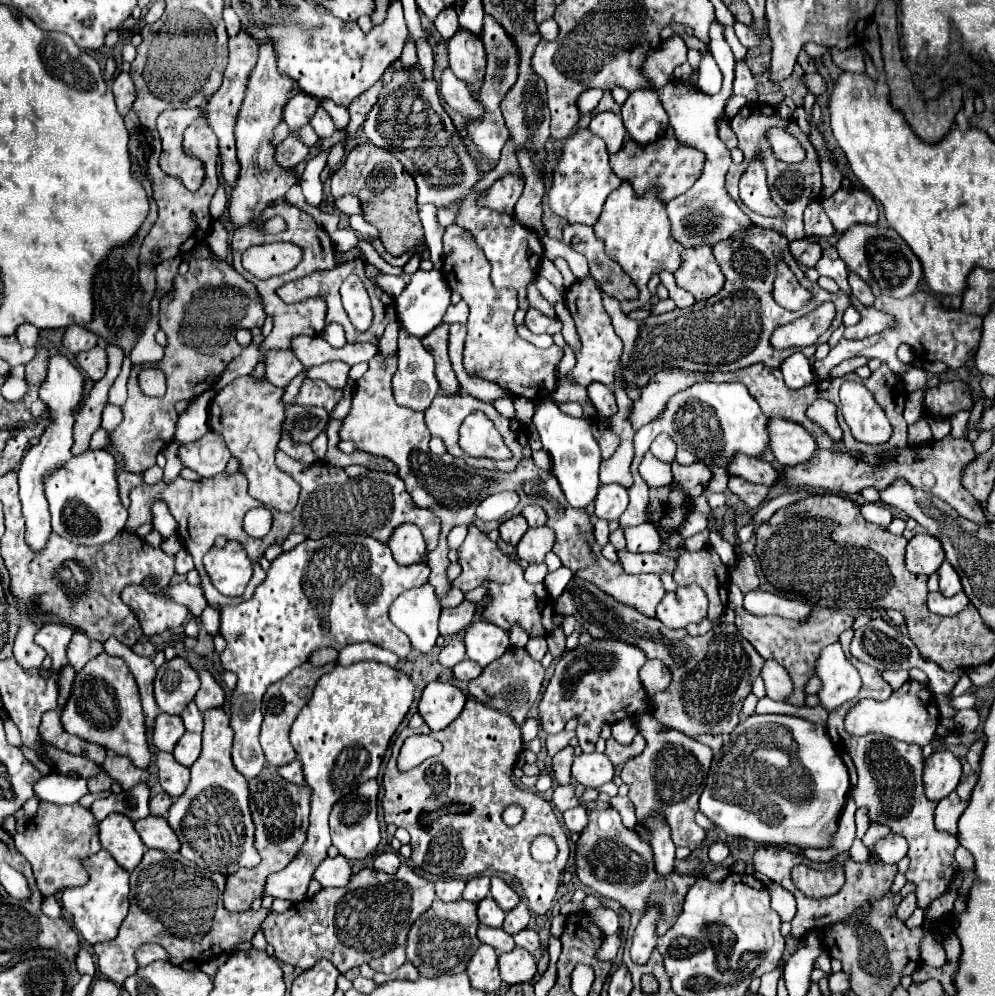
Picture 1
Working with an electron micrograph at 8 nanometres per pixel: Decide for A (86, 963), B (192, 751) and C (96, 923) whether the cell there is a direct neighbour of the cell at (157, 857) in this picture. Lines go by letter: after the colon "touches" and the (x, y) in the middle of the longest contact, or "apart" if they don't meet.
A: touches (95, 961)
B: apart
C: touches (125, 916)

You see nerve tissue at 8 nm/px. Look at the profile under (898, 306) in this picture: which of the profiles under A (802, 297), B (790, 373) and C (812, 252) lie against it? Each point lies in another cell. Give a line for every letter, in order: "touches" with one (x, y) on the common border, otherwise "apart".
A: apart
B: touches (814, 373)
C: apart

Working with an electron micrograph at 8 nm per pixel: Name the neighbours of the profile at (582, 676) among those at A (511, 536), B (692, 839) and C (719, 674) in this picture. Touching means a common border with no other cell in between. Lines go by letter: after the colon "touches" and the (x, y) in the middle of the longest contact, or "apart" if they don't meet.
A: apart
B: touches (642, 715)
C: touches (624, 642)

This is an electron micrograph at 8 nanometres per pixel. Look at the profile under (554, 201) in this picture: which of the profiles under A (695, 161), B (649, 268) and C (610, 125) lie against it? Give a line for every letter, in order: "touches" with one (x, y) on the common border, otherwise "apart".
A: touches (612, 169)
B: touches (605, 202)
C: touches (600, 138)

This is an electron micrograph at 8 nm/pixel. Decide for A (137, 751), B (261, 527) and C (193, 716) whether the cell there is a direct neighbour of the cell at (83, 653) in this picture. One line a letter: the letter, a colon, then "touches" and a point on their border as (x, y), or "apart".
A: touches (89, 660)
B: apart
C: apart

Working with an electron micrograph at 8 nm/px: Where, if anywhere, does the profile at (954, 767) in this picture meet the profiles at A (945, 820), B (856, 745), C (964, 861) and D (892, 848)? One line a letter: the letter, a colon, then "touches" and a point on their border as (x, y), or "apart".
A: touches (945, 796)
B: touches (922, 785)
C: apart
D: apart

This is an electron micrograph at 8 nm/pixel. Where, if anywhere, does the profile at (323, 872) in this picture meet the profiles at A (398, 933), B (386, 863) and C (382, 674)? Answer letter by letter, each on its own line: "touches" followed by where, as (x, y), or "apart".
A: touches (340, 886)
B: apart
C: touches (317, 865)

